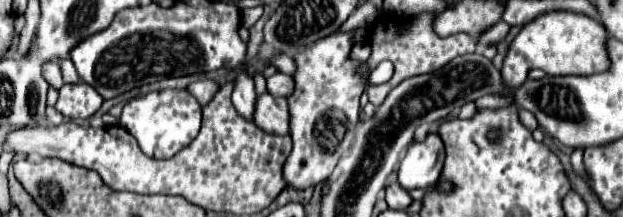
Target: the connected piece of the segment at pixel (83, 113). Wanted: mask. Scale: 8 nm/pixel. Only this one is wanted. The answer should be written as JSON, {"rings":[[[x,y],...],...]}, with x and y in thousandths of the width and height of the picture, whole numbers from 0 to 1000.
{"rings":[[[138,378],[103,387],[96,406],[96,452],[90,470],[90,507],[119,553],[144,544],[161,488],[167,452]]]}

